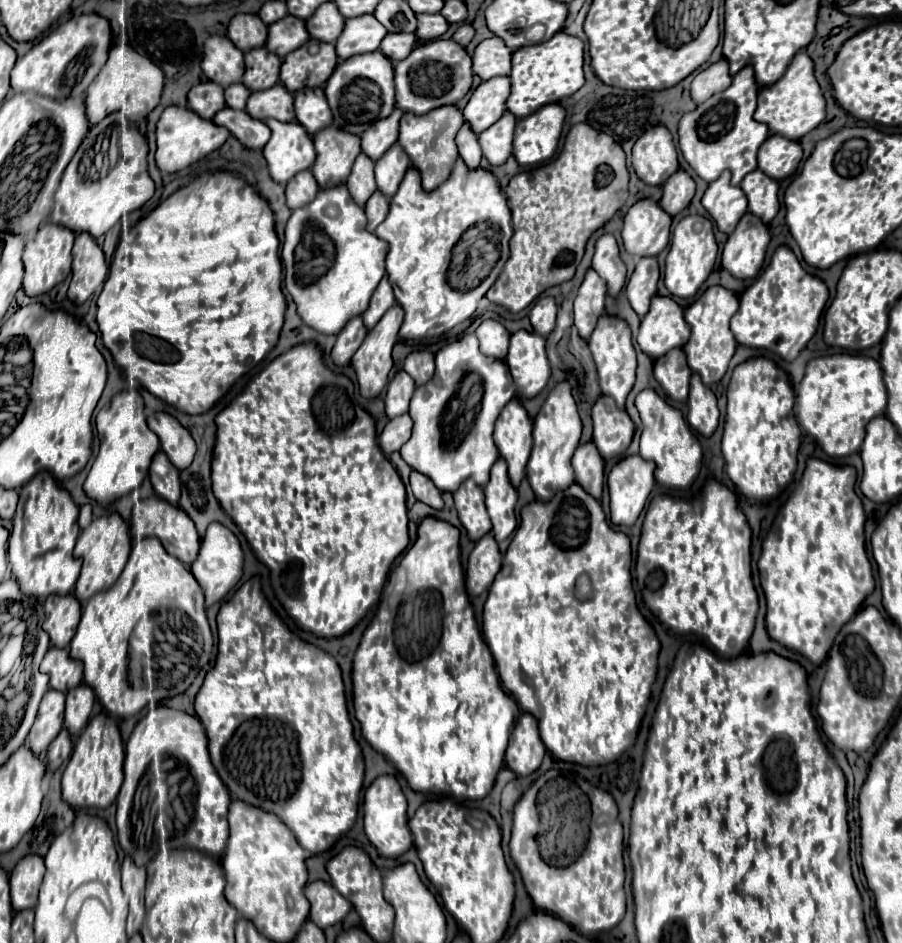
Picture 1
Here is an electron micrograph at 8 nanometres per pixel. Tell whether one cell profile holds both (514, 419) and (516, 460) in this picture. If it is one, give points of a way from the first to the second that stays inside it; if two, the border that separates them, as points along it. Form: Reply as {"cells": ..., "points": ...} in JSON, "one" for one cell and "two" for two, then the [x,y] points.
{"cells":"one","points":[[518,440]]}

